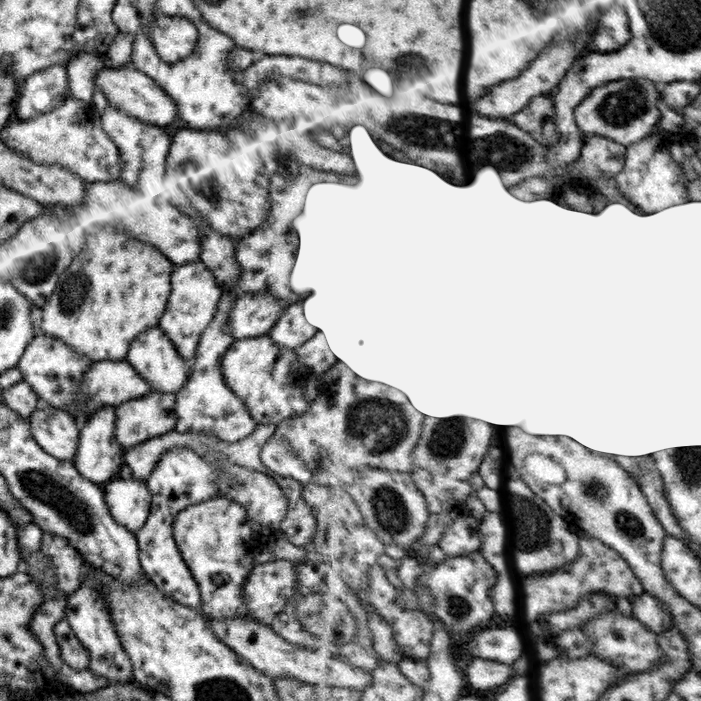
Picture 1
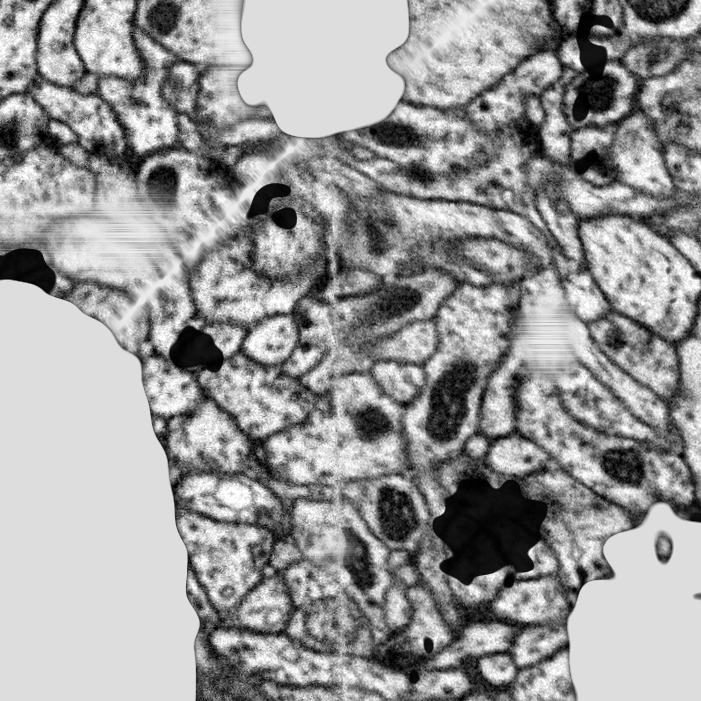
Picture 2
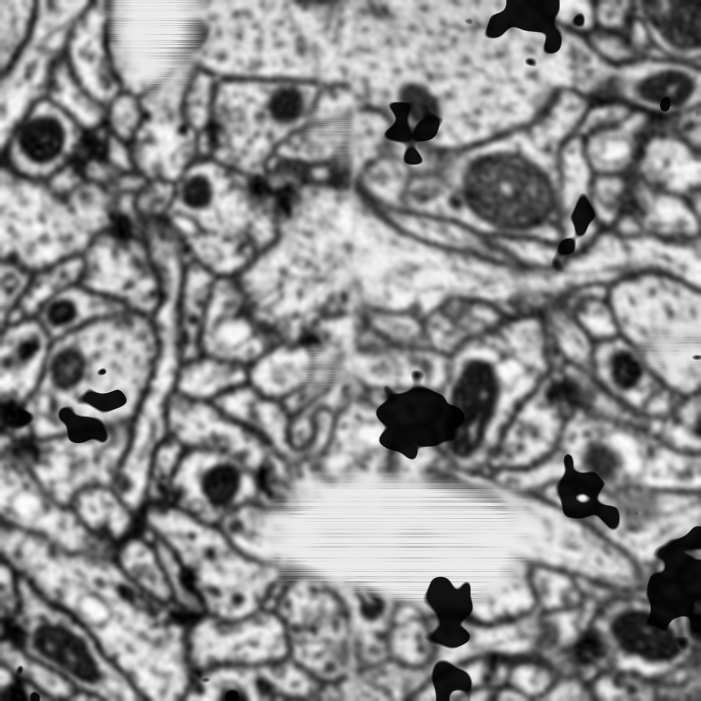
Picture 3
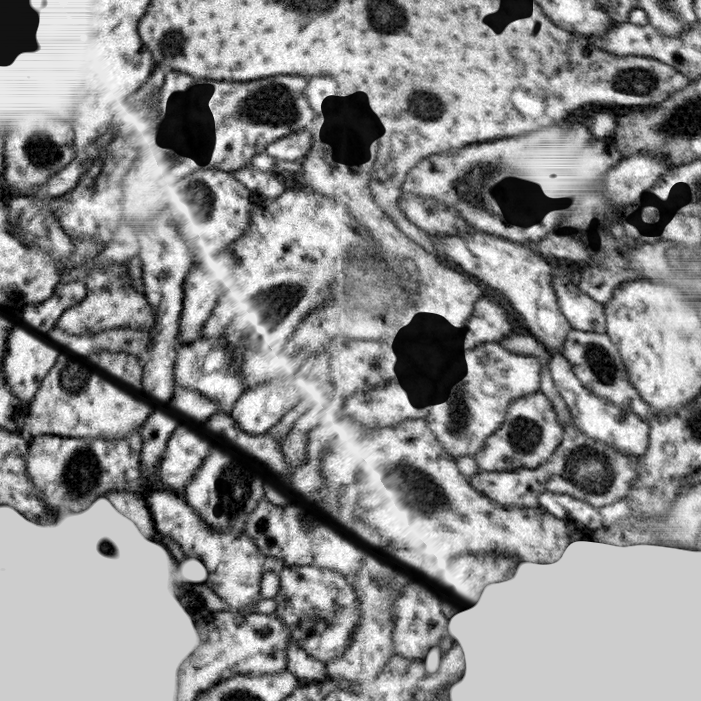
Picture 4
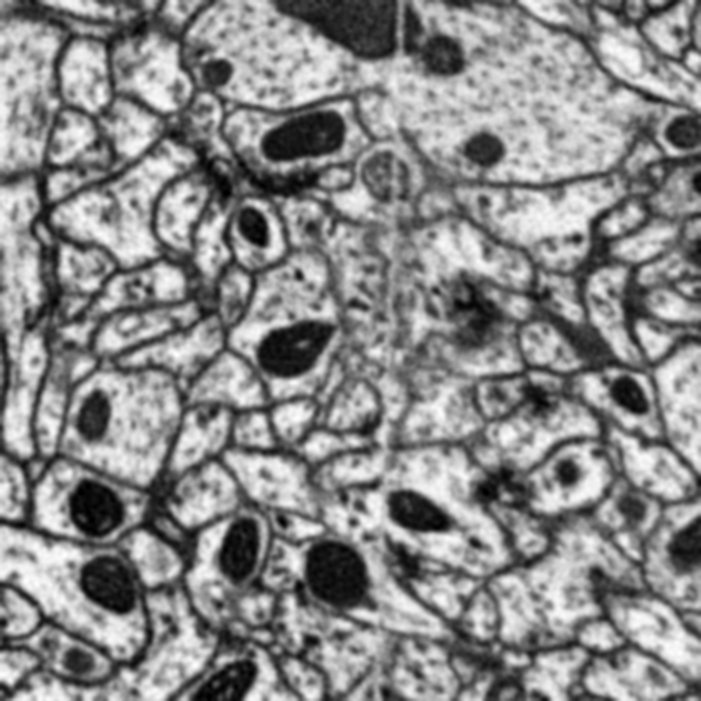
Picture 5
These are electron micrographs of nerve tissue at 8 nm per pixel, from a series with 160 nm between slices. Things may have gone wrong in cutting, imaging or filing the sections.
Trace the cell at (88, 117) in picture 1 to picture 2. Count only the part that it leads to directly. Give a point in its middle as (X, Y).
(19, 198)

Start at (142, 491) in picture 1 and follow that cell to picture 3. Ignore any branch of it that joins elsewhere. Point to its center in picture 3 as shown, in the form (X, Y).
(138, 561)

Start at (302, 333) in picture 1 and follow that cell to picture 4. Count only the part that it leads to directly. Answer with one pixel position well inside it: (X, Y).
(257, 410)

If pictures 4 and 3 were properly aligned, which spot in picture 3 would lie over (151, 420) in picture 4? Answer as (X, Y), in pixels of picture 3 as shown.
(136, 430)

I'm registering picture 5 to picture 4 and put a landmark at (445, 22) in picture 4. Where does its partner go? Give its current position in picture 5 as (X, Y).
(499, 64)

